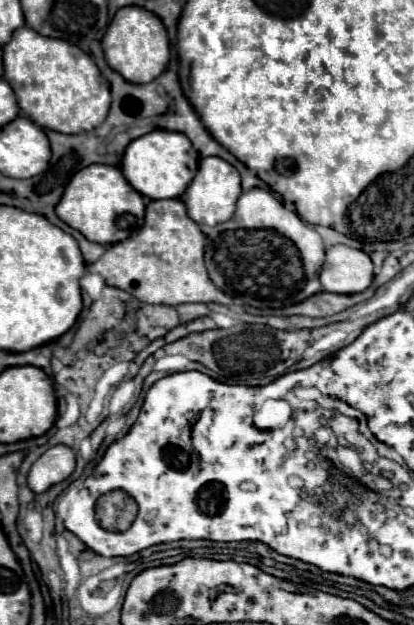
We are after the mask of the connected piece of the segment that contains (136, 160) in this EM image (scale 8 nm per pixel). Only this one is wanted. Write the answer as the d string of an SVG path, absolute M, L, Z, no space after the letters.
M154 130L132 140L122 158L122 172L126 180L146 198L162 200L162 198L180 198L188 184L192 182L199 165L199 155L192 147L192 142L180 134L170 130Z

